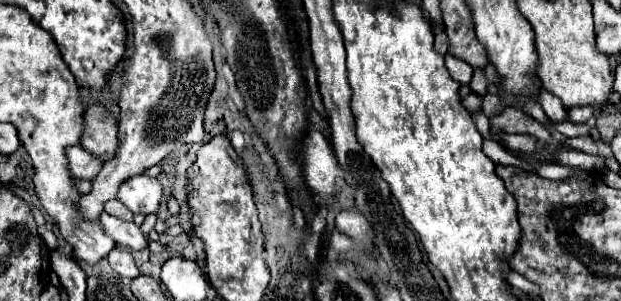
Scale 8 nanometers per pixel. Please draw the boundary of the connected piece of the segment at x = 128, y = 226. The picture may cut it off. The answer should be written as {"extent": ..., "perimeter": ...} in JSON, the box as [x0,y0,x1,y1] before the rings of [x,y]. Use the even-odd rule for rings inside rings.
{"extent":[99,213,149,251],"perimeter":[[[103,213],[99,219],[101,219],[107,235],[111,235],[117,245],[133,249],[133,251],[141,251],[141,249],[145,249],[149,245],[149,237],[143,235],[141,227],[137,227],[135,223],[121,221],[121,219],[111,217],[107,213]]]}

